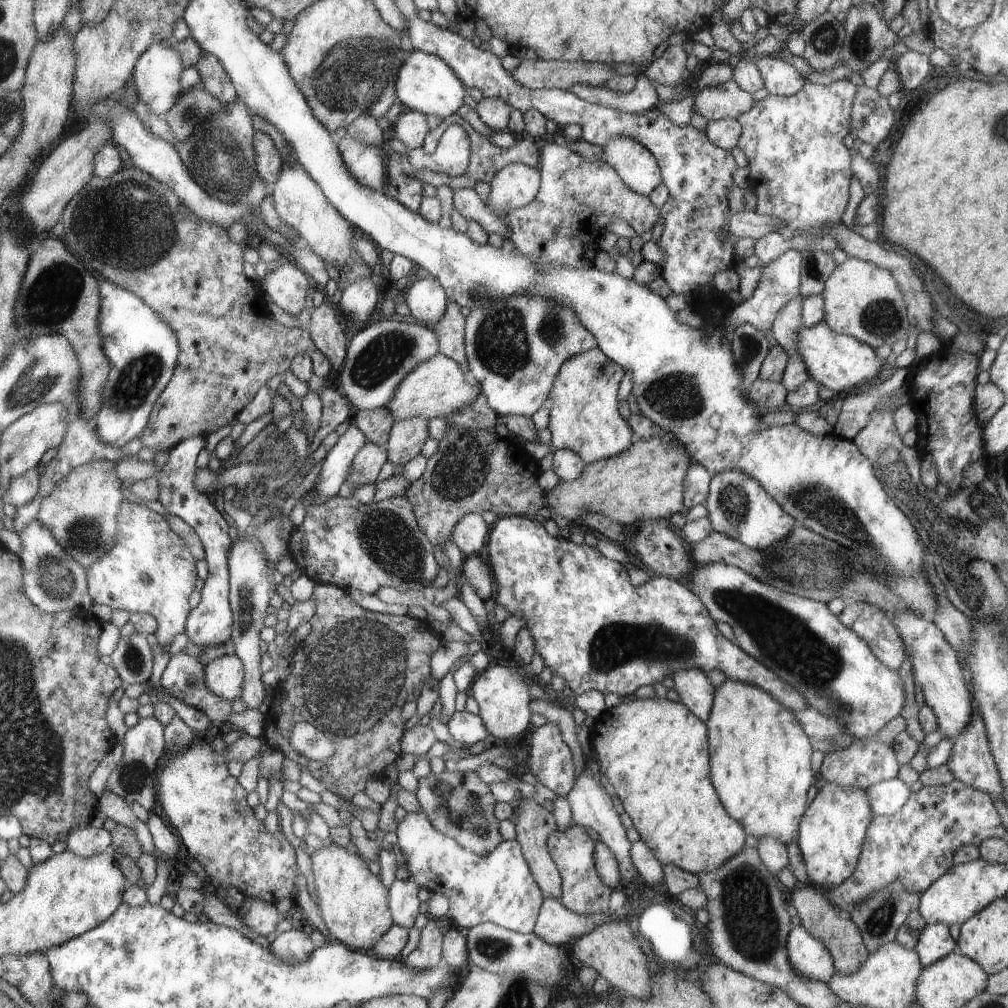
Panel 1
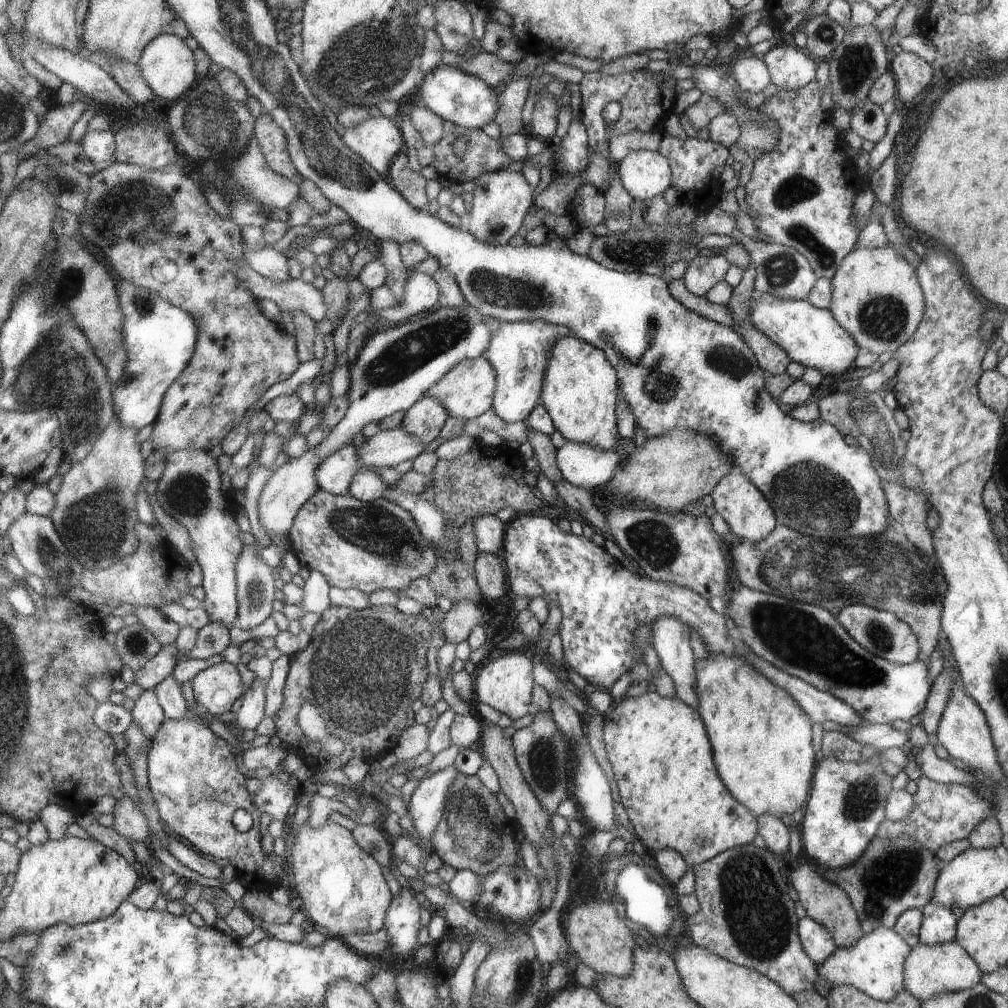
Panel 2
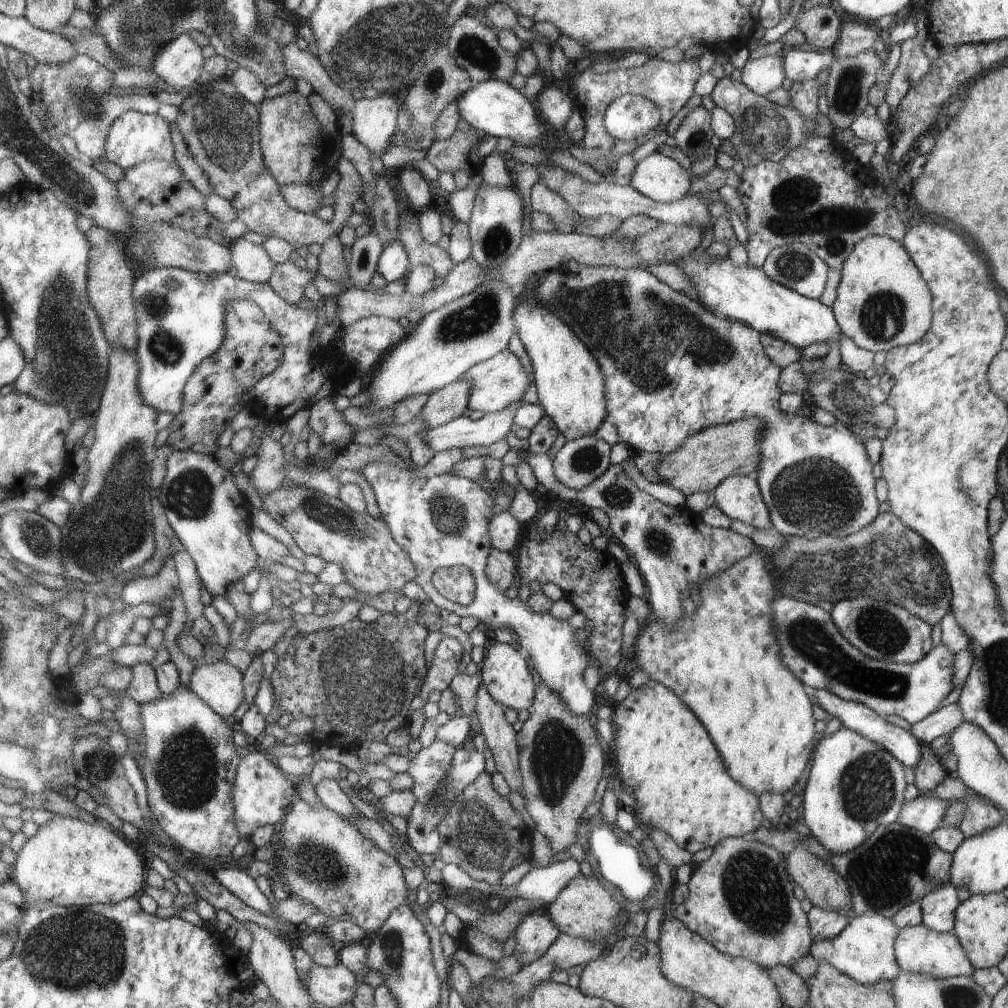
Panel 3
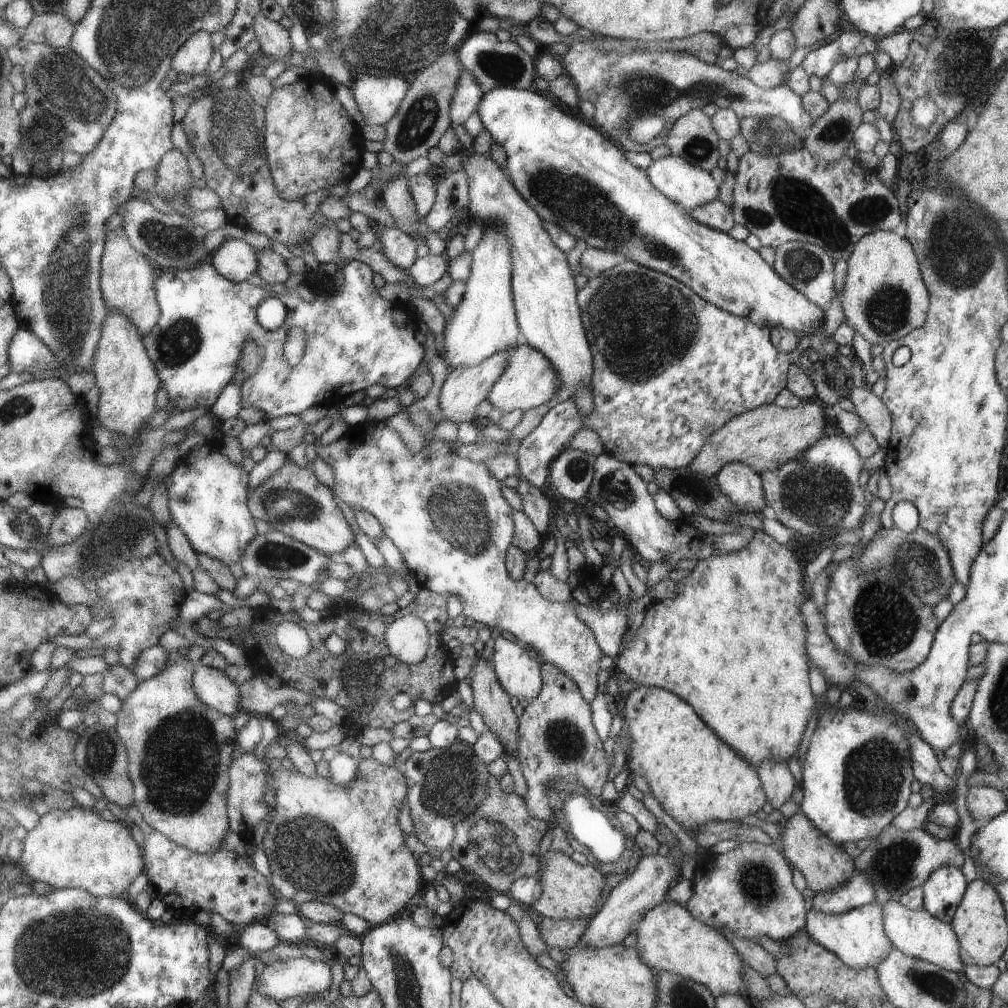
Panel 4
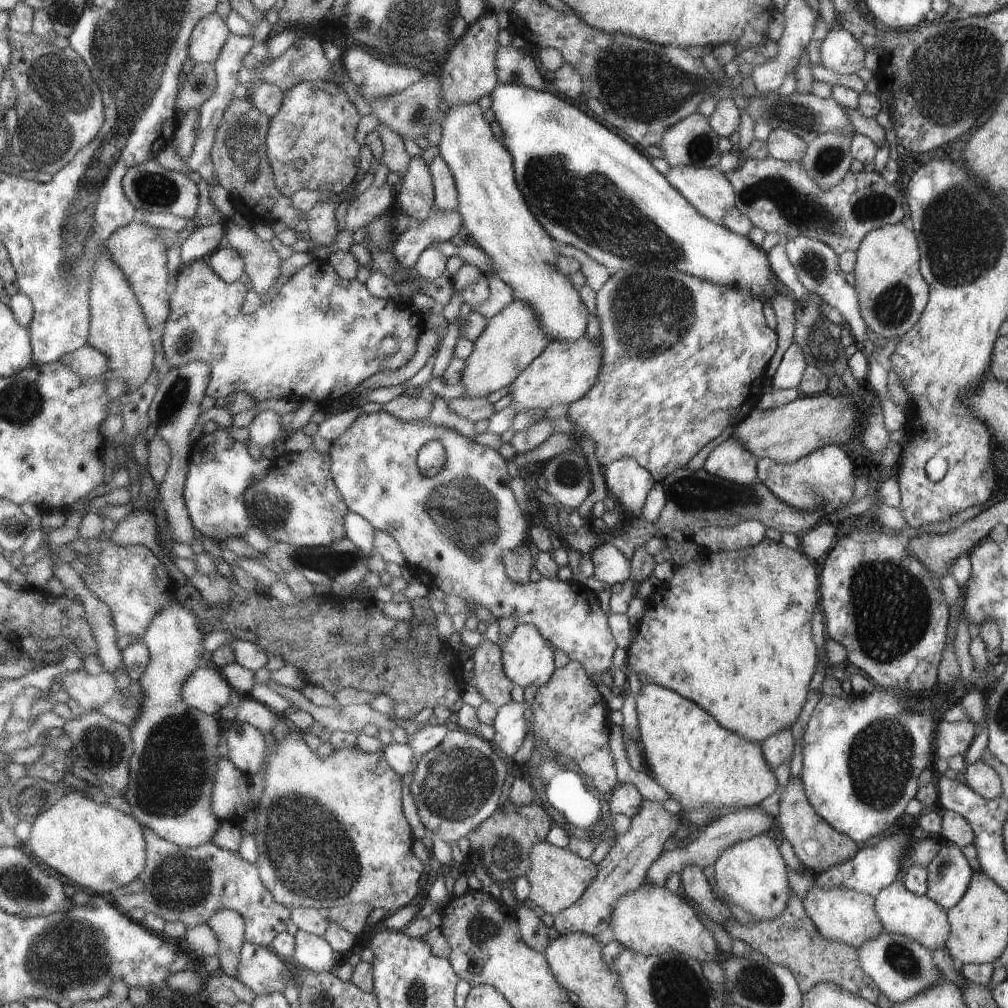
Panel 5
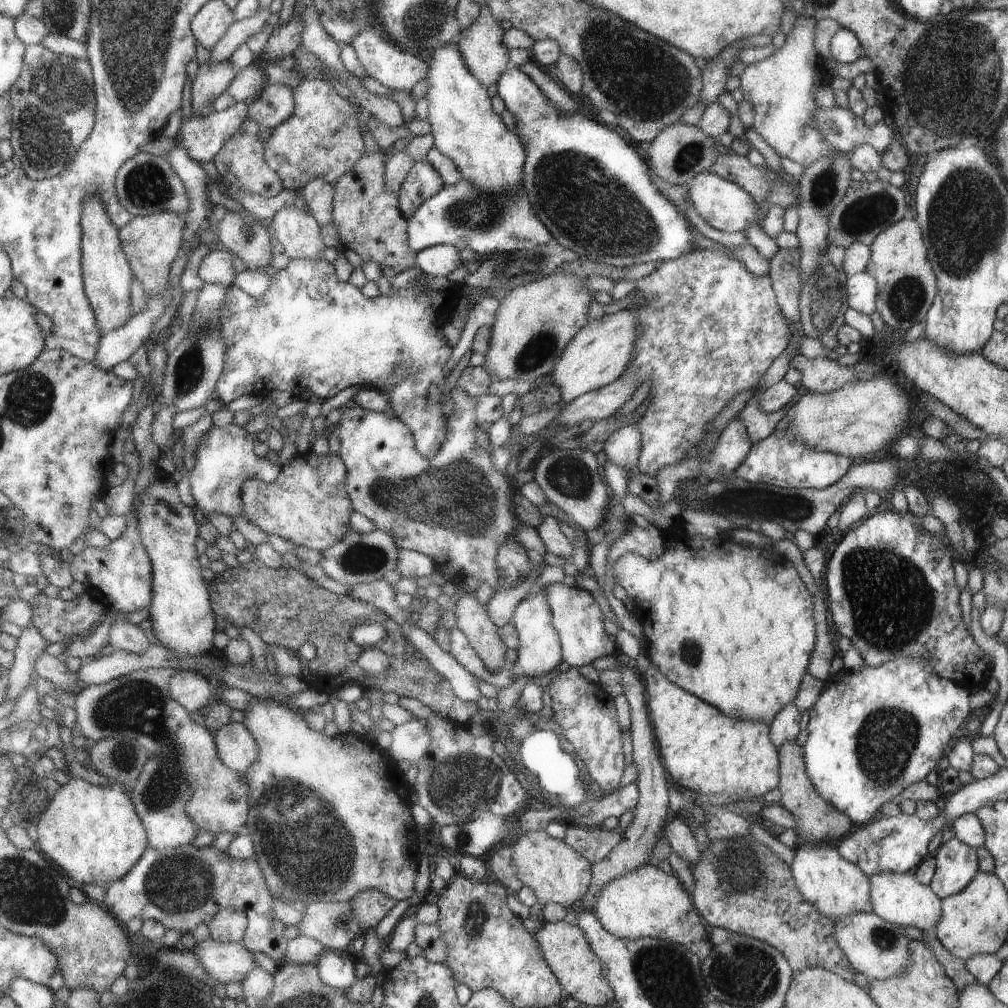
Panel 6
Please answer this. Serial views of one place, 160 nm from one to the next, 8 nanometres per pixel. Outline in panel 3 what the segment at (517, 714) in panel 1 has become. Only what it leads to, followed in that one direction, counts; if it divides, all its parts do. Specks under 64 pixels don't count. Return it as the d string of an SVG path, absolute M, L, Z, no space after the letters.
M491 642L484 651L484 659L479 667L482 683L492 694L492 698L498 700L498 704L513 708L517 713L520 710L528 710L534 700L534 688L532 688L532 674L528 672L528 664L520 656L520 652L514 645Z

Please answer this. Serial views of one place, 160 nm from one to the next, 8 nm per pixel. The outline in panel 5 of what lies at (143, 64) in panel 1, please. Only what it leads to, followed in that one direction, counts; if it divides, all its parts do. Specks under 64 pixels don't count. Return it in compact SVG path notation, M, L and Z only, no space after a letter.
M208 14L194 26L193 40L189 44L190 60L196 64L216 63L230 34L226 20L219 14Z

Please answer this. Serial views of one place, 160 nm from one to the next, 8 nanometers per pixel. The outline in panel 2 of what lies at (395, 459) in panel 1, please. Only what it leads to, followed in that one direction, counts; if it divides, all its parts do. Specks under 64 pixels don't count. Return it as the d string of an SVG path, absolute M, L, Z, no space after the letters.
M422 397L405 411L400 428L415 436L423 445L429 445L440 436L449 412L435 398Z

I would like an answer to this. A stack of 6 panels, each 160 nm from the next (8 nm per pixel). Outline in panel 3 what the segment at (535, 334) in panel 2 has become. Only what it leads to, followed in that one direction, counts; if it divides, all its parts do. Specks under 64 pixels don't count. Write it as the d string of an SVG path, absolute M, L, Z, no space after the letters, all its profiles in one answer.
M516 402L500 412L487 413L478 421L472 420L469 414L424 432L424 442L434 453L448 448L466 448L471 446L490 446L498 440L506 439L514 426L514 412L523 406Z

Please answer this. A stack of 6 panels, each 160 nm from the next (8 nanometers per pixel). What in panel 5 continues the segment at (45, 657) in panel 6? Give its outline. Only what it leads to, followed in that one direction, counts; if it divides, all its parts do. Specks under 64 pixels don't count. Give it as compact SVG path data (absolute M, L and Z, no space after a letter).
M83 670L62 672L56 680L61 684L72 703L88 711L96 711L116 692L116 678L110 672L92 676Z

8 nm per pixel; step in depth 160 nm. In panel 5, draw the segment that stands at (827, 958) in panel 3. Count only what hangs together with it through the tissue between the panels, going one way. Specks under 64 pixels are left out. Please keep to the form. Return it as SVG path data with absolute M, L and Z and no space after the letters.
M816 878L813 879L813 884L804 897L803 903L810 918L816 924L817 930L825 938L832 940L832 942L844 942L844 944L856 949L860 948L866 940L872 940L882 932L880 916L877 915L874 906L876 898L862 892L856 892L856 890L850 890L850 888L822 890L818 886Z

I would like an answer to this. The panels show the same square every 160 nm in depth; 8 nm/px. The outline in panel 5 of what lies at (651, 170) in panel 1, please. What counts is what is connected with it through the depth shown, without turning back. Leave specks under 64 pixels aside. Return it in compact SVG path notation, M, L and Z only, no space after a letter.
M671 166L666 178L712 222L722 224L722 220L736 210L738 199L732 181L716 167Z

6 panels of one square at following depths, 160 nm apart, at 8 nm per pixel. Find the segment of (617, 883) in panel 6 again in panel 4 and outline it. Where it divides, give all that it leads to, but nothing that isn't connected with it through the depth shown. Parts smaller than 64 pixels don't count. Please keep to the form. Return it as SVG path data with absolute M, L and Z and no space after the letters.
M669 900L662 901L644 914L634 933L637 936L634 948L649 967L674 972L682 978L690 978L698 984L704 984L713 991L714 996L748 995L748 984L742 976L745 966L742 955L734 950L720 931L700 922L686 906L670 904Z

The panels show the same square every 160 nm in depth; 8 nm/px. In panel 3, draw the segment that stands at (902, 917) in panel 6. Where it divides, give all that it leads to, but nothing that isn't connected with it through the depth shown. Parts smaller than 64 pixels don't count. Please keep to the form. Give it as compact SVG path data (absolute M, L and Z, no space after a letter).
M920 924L915 927L899 928L896 940L896 957L900 970L918 973L928 978L970 977L975 971L960 941L954 933L939 933Z

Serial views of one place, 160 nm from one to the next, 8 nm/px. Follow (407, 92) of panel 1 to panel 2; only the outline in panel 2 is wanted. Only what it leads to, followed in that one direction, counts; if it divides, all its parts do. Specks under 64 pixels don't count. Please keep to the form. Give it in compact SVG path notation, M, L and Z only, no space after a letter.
M443 65L430 69L424 75L420 86L414 90L416 96L421 100L421 105L428 107L435 115L443 121L450 120L455 125L464 128L482 128L487 122L495 121L497 115L497 93L494 94L492 88L476 75L468 74L458 67Z

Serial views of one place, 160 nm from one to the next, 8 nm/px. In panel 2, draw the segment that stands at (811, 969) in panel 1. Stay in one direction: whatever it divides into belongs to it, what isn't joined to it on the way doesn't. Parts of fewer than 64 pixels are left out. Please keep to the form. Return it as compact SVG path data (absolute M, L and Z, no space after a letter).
M808 917L800 922L801 945L805 947L806 954L817 964L821 965L832 957L838 949L833 935L825 926Z

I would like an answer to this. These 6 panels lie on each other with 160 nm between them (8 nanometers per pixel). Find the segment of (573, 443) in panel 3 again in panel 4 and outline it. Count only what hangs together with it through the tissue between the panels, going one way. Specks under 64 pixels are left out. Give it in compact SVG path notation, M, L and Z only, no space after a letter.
M572 448L562 451L557 459L551 462L549 470L549 485L552 486L554 493L563 500L577 502L586 495L590 488L594 476L594 460L596 456L581 452L580 450L572 450Z

